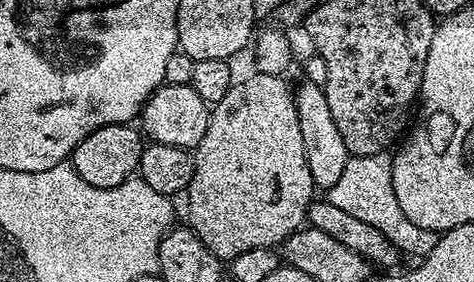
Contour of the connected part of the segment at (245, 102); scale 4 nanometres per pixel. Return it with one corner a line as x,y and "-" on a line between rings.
257,72
251,73
251,75
251,78
246,78
243,82
242,79
235,81
228,92
228,96
224,96
224,100
213,103
208,120
208,132
204,132
204,140
200,140
200,144
193,151
194,175
184,194
186,214
190,217
189,229
193,230
194,235
202,241
204,248
208,248
208,252
212,252
219,260
235,258
240,256
240,252
248,252
252,248
260,248
261,246
274,248
285,242
291,234
303,229
308,218
310,203
316,198
312,172
308,172
308,160
304,156
304,140
300,137
300,120
296,116
296,104
294,103
294,91
291,83
286,83
286,78
282,76

